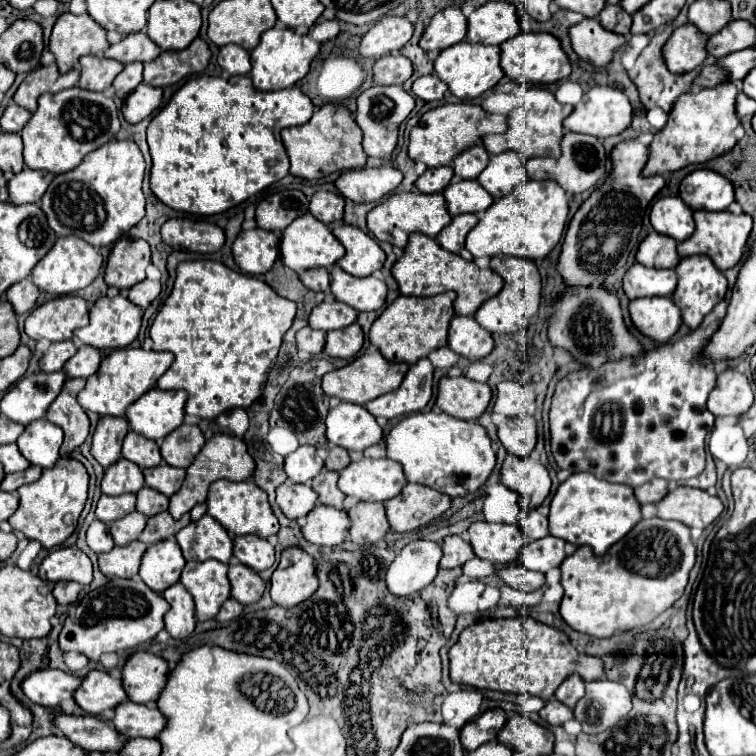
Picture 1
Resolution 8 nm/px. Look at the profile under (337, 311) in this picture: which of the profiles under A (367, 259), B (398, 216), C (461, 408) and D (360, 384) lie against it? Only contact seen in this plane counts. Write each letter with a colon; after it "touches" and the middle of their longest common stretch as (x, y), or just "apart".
A: apart
B: apart
C: apart
D: apart

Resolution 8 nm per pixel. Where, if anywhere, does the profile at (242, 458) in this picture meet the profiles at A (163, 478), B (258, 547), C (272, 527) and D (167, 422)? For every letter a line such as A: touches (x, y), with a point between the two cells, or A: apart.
A: touches (181, 484)
B: apart
C: touches (223, 478)
D: apart

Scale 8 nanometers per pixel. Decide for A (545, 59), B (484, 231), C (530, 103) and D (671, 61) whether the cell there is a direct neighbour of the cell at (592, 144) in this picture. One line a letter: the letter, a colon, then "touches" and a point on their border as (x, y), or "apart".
A: apart
B: touches (555, 181)
C: touches (560, 150)
D: apart

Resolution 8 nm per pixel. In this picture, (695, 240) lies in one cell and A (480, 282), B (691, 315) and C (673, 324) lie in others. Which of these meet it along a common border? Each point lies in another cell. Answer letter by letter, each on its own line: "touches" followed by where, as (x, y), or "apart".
A: apart
B: touches (709, 257)
C: apart

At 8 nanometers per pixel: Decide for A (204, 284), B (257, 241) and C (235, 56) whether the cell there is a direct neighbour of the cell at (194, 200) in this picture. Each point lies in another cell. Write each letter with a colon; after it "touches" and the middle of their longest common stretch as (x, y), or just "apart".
A: apart
B: apart
C: touches (237, 74)

